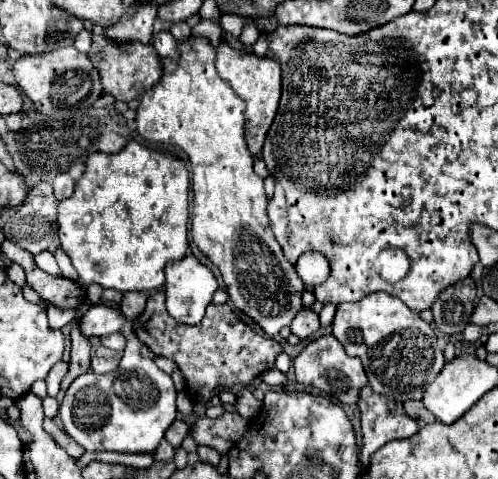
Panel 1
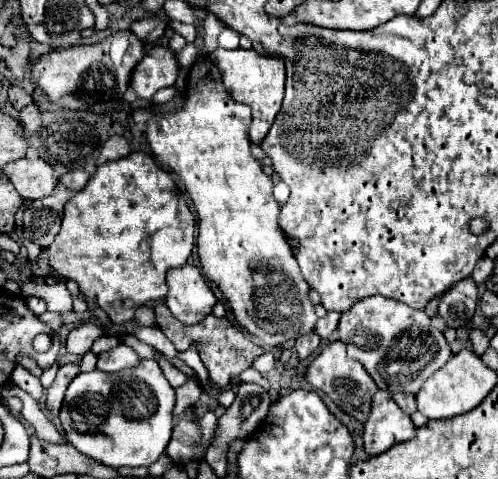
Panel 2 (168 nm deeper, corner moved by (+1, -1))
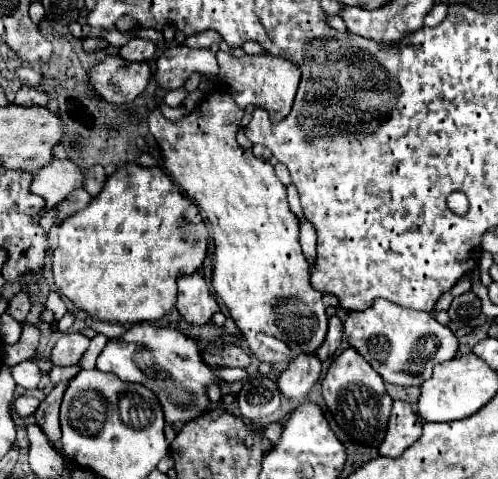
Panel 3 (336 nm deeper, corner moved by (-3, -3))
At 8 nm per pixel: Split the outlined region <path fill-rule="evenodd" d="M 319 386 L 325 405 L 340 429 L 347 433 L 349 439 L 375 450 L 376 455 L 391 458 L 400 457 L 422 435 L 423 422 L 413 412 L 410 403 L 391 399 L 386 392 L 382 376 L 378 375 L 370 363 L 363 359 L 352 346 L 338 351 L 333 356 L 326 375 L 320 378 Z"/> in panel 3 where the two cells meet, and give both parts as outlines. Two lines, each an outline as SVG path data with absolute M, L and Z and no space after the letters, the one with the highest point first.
M350 346L333 356L319 386L325 405L340 429L347 433L349 439L375 450L384 438L393 404L382 376Z
M393 400L384 438L375 449L376 455L400 457L423 432L423 422L413 412L410 403Z

